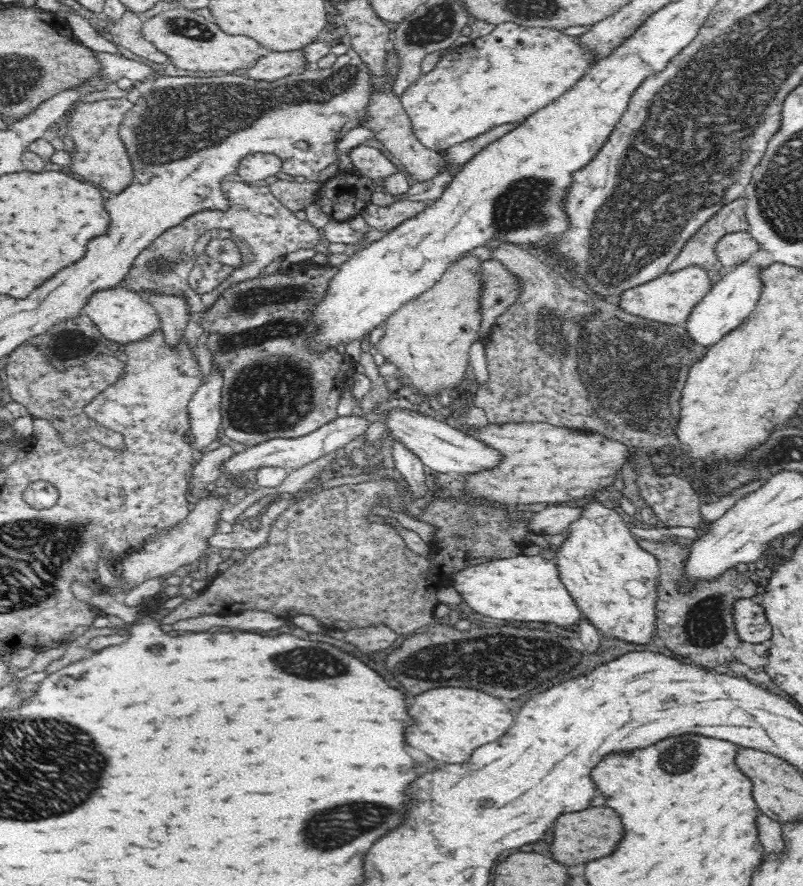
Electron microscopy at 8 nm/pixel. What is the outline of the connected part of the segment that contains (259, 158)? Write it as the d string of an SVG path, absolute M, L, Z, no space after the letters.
M256 153L243 158L236 172L245 182L249 182L264 179L271 181L281 170L280 157L272 153Z

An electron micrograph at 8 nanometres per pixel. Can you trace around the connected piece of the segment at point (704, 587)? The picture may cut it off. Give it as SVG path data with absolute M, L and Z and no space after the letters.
M672 537L656 540L638 538L640 549L650 553L659 562L661 574L658 582L658 600L656 612L656 639L662 640L664 646L676 656L690 658L692 662L704 668L724 666L736 660L736 648L744 646L744 641L736 633L734 606L744 598L755 599L757 581L736 570L736 565L728 567L711 579L694 579L691 589L682 589L685 562L691 552L691 542Z

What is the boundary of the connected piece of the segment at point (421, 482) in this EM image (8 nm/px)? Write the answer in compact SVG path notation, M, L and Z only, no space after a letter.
M394 440L392 446L395 468L402 474L409 496L422 498L426 490L424 461L420 460L420 456L414 454L412 449L406 448L402 441Z

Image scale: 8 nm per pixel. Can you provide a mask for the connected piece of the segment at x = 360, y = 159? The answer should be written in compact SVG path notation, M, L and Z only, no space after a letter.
M362 144L352 150L352 161L358 167L359 174L370 179L383 181L394 174L398 174L396 164L392 164L380 150Z

